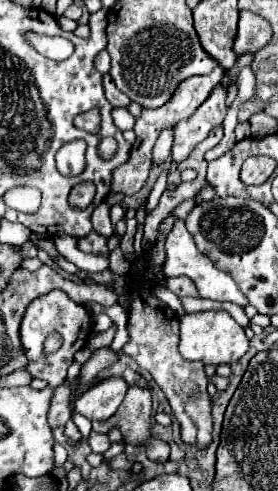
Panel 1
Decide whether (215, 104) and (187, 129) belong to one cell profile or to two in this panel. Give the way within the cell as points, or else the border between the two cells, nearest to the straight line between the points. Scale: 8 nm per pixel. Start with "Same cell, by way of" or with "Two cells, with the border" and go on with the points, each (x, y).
Same cell, by way of (203, 114)

